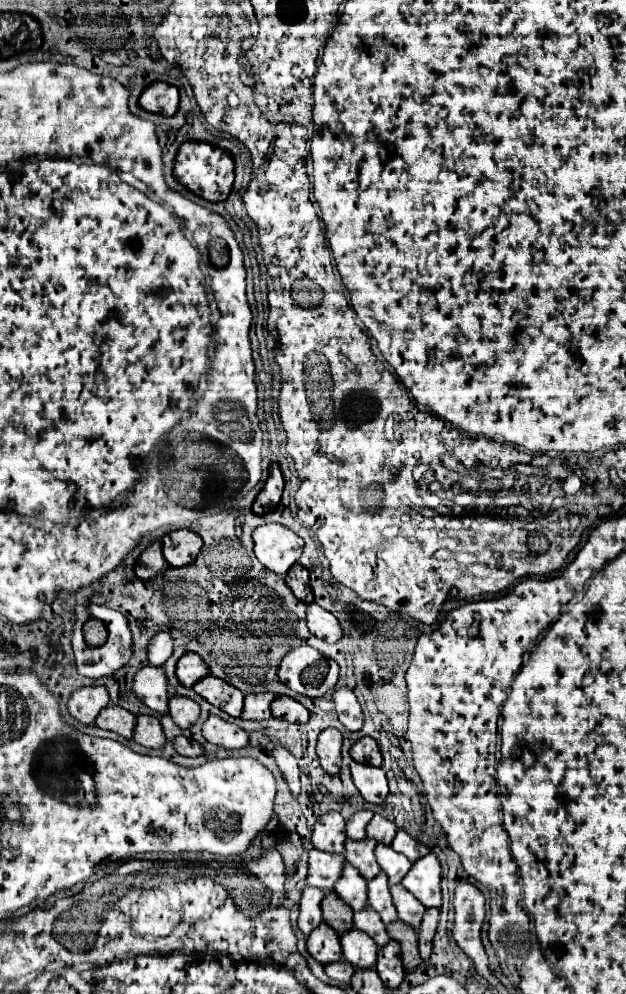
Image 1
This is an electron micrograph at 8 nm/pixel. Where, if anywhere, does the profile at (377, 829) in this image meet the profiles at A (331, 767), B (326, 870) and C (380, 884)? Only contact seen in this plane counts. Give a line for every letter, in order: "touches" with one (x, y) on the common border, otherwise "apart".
A: apart
B: apart
C: apart

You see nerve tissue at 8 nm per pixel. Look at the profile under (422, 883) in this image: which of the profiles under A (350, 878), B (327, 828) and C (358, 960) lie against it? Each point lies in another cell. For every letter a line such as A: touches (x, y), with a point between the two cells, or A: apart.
A: apart
B: apart
C: apart

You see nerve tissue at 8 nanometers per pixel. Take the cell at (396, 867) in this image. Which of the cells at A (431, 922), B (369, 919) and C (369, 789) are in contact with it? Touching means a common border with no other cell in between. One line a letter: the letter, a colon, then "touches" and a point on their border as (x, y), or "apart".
A: apart
B: apart
C: apart

